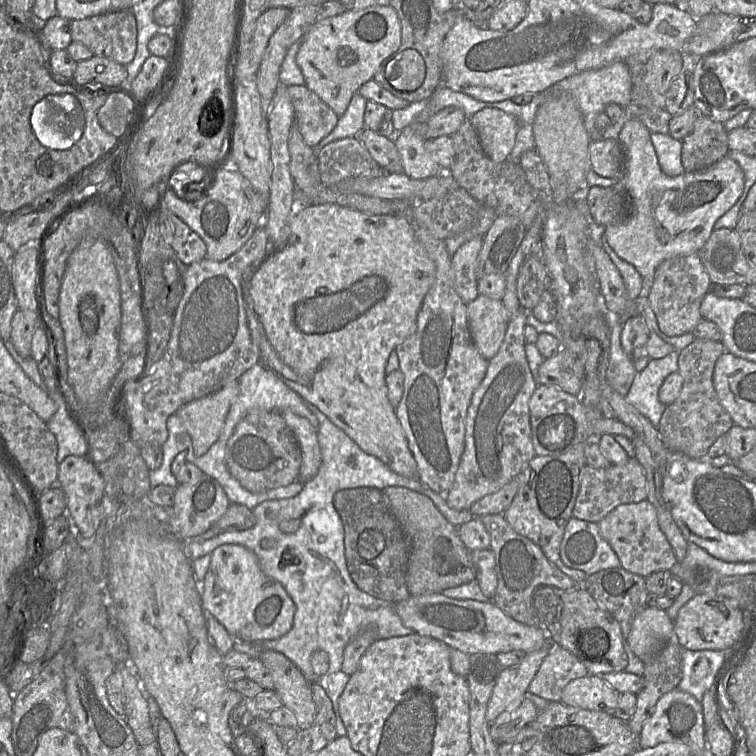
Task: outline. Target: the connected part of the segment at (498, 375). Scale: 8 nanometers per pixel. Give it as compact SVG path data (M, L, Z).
M520 307L509 321L504 340L497 354L488 360L485 376L472 395L466 416L464 451L454 483L445 494L446 501L452 509L469 510L475 502L497 492L513 478L518 477L526 464L536 456L531 433L529 400L539 384L531 373L526 356L526 318L526 311Z

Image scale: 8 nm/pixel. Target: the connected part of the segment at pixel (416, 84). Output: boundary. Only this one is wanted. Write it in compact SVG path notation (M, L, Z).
M405 50L401 54L399 60L393 57L387 63L384 76L394 89L413 92L422 85L425 79L425 63L415 50Z

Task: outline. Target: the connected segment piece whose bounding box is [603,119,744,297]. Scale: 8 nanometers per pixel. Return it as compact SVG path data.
M637 119L625 121L617 138L625 153L624 169L617 180L627 192L631 209L627 218L608 225L603 234L614 252L633 265L642 277L640 297L647 297L656 268L664 260L699 253L714 231L715 222L737 202L744 189L744 173L737 162L724 157L698 172L675 177L663 173L649 129Z

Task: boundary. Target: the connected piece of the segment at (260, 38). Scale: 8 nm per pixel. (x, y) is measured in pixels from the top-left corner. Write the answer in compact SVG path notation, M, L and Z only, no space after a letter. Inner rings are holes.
M269 7L257 19L252 38L251 68L258 71L268 41L289 16L291 9Z

